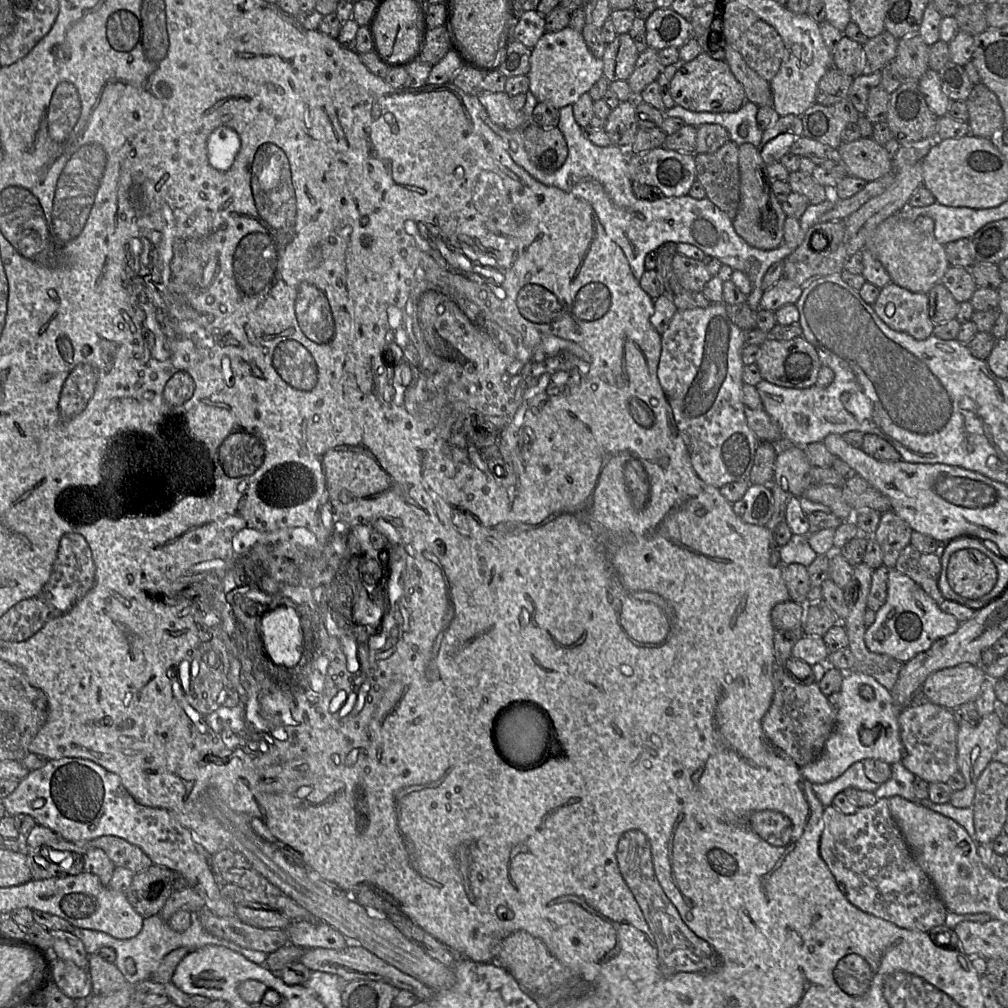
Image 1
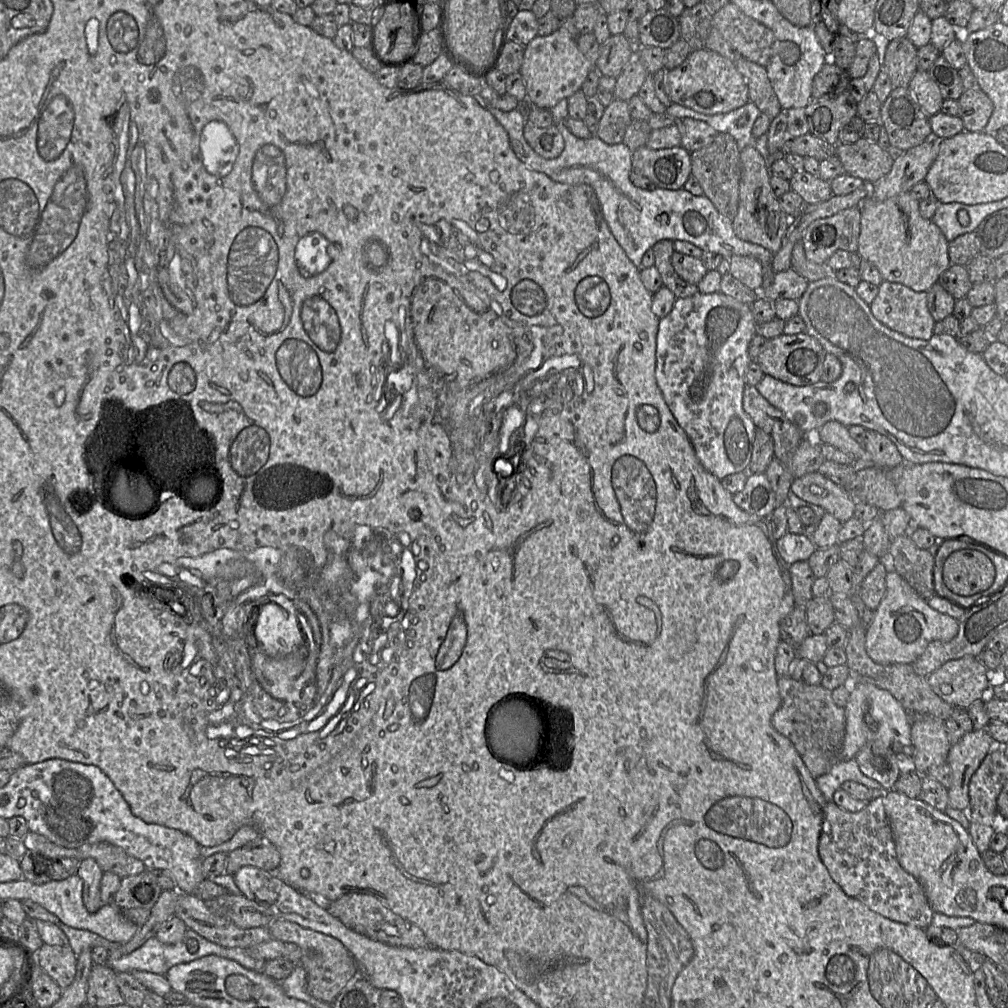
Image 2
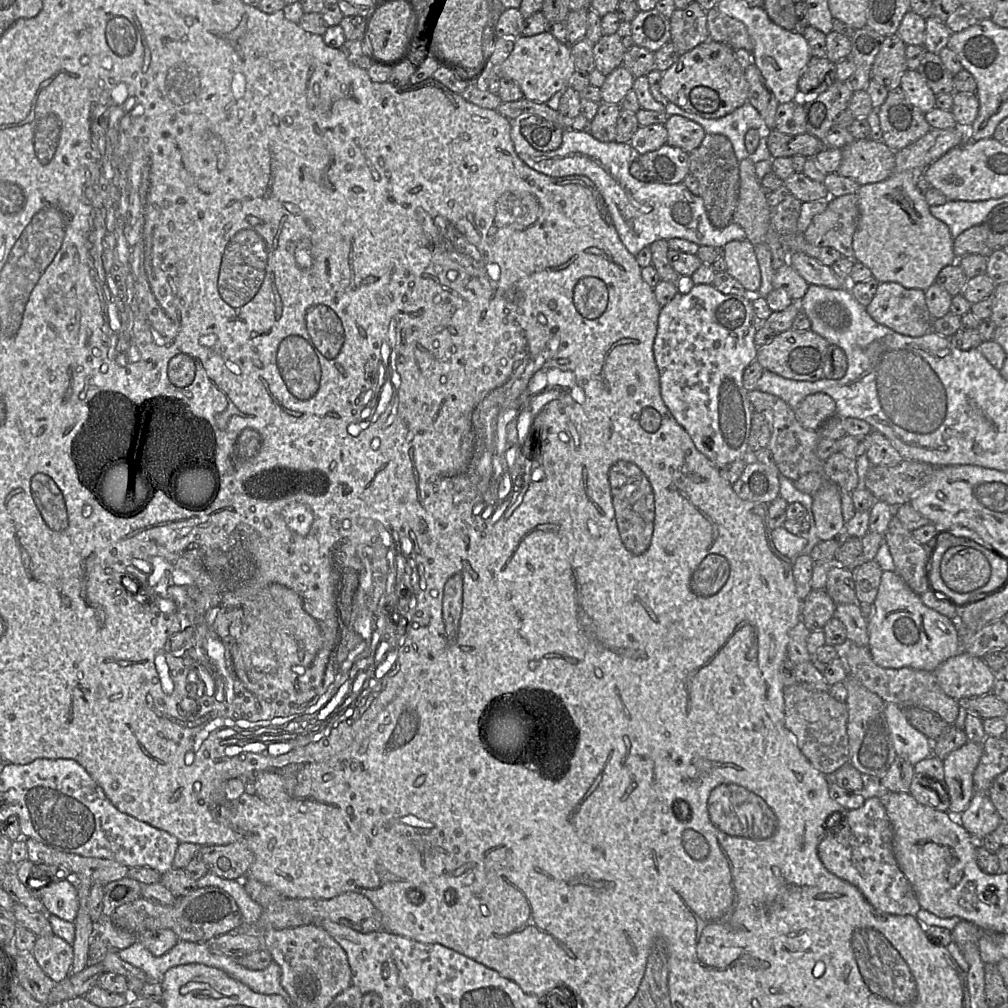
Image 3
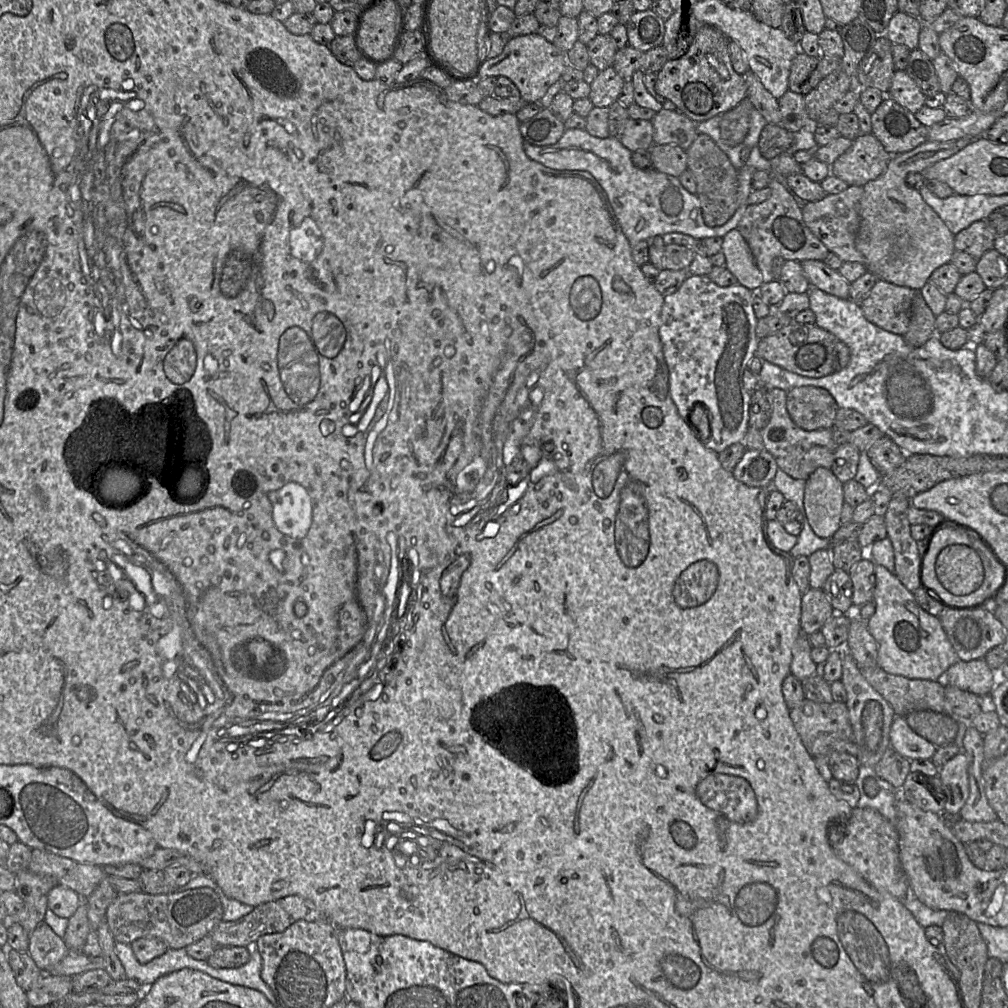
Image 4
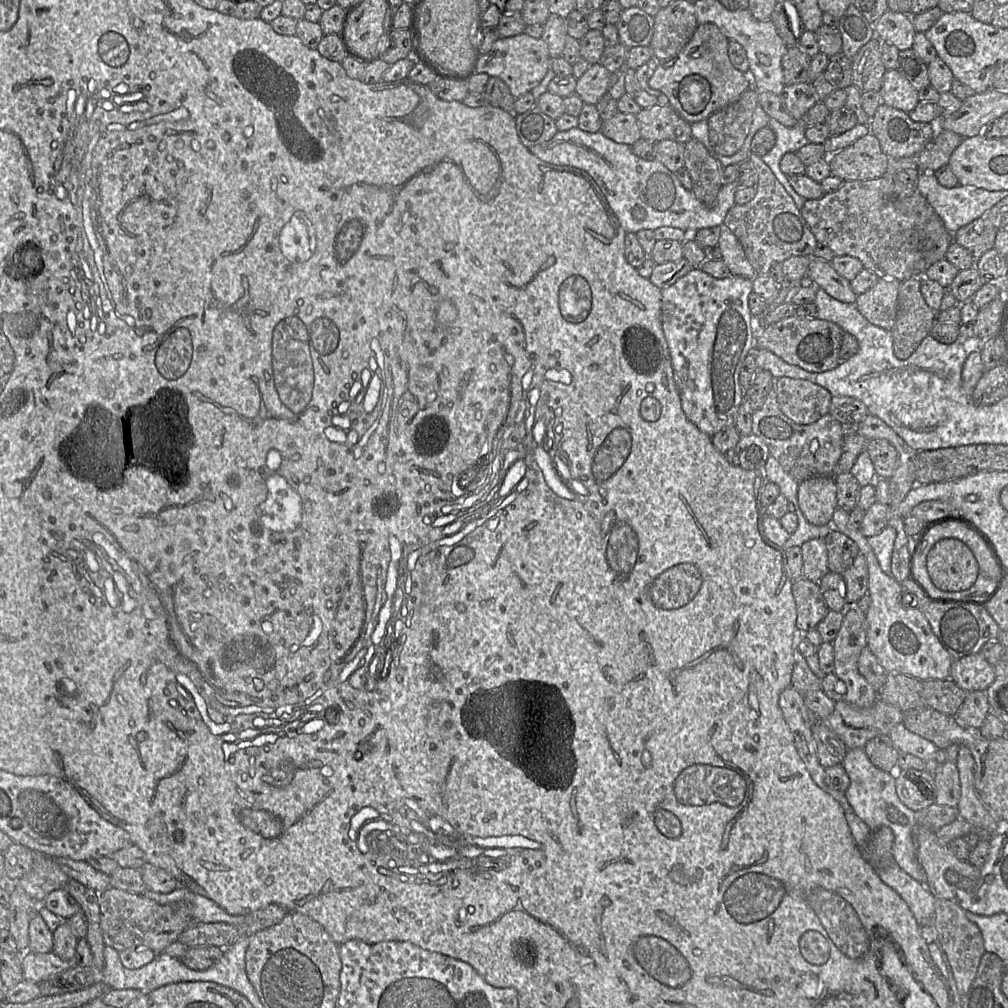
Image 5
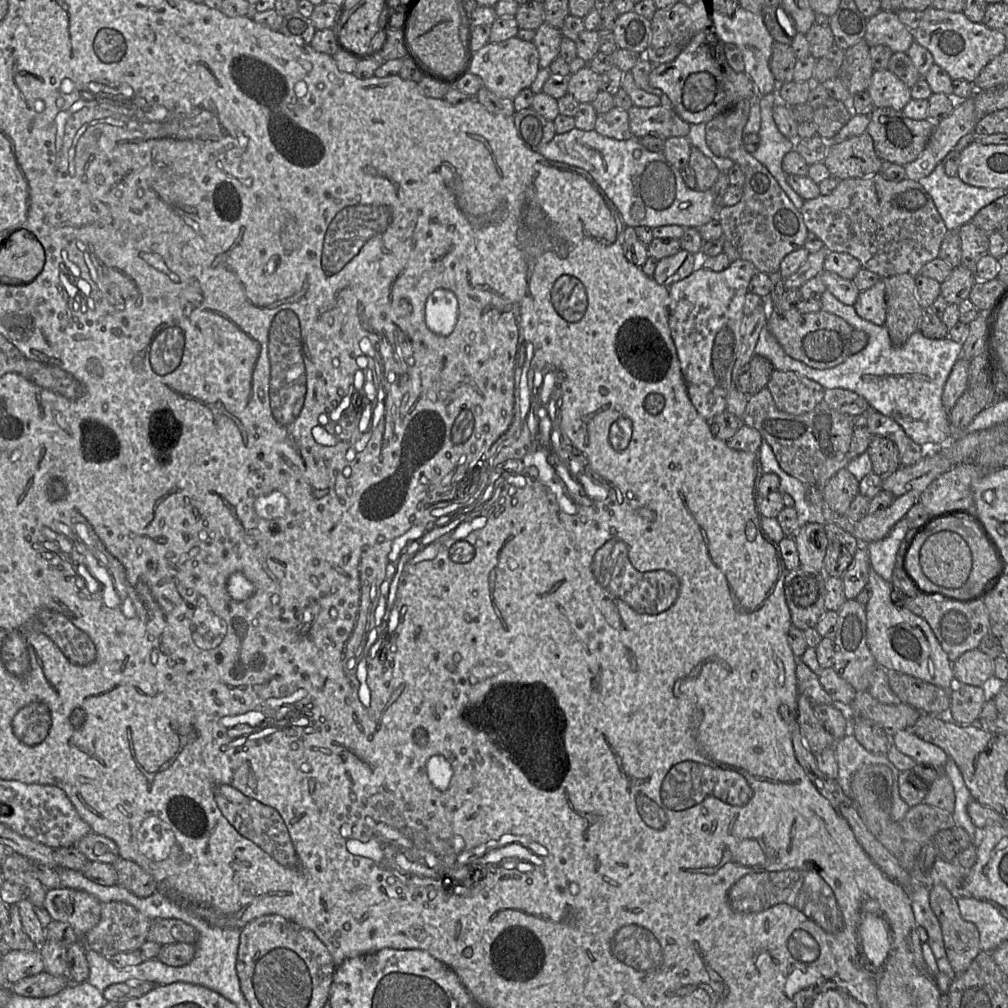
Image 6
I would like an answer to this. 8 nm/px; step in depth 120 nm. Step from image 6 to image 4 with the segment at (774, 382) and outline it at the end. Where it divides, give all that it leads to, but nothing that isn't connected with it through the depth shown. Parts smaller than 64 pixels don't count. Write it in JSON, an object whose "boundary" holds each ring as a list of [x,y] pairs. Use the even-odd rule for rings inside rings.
{"boundary":[[[812,386],[789,390],[786,407],[792,421],[805,431],[833,429],[839,408],[827,390]]]}

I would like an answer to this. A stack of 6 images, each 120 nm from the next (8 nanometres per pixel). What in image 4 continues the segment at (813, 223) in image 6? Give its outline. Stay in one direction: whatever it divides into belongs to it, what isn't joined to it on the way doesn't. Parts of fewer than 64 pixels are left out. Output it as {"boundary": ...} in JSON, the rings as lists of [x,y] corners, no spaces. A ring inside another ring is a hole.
{"boundary":[[[848,186],[837,194],[825,195],[824,198],[802,204],[804,222],[812,234],[843,262],[857,262],[865,265],[864,256],[856,249],[855,240],[860,227],[860,202],[863,186]]]}

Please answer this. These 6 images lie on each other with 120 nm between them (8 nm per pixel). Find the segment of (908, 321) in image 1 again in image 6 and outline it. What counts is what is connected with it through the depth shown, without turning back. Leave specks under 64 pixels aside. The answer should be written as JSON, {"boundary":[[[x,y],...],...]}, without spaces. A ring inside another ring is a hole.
{"boundary":[[[880,279],[871,288],[860,292],[853,307],[862,319],[878,326],[884,326],[886,320],[884,280]]]}

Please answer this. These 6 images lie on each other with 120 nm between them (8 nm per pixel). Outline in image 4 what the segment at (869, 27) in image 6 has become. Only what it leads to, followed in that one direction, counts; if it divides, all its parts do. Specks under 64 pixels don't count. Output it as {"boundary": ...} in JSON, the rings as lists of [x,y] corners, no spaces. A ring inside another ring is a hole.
{"boundary":[[[897,11],[882,35],[885,35],[892,44],[901,44],[909,50],[914,50],[918,48],[922,25],[919,17]]]}

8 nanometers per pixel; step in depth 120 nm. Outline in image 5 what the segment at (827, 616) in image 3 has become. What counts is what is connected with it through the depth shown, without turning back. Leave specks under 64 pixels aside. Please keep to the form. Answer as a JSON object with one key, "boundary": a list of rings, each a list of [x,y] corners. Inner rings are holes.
{"boundary":[[[805,577],[795,579],[792,594],[796,603],[797,632],[803,634],[817,629],[817,625],[829,611],[818,582],[812,582]]]}

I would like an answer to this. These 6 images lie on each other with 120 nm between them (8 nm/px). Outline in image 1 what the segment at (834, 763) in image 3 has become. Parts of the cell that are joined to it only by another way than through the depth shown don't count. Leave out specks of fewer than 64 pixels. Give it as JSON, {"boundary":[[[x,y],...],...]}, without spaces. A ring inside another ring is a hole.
{"boundary":[[[783,667],[773,672],[774,695],[762,719],[762,728],[773,744],[789,755],[798,767],[815,761],[835,727],[836,710],[830,705],[819,685],[796,683]]]}

